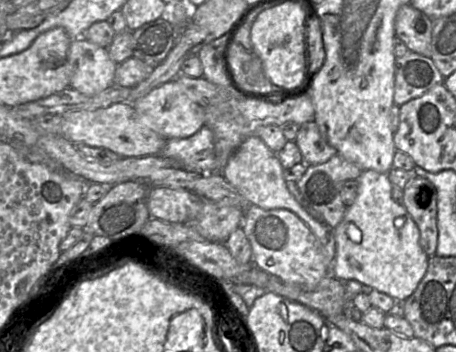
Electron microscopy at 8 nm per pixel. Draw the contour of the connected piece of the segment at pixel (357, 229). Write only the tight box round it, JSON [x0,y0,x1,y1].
[327,170,429,301]

